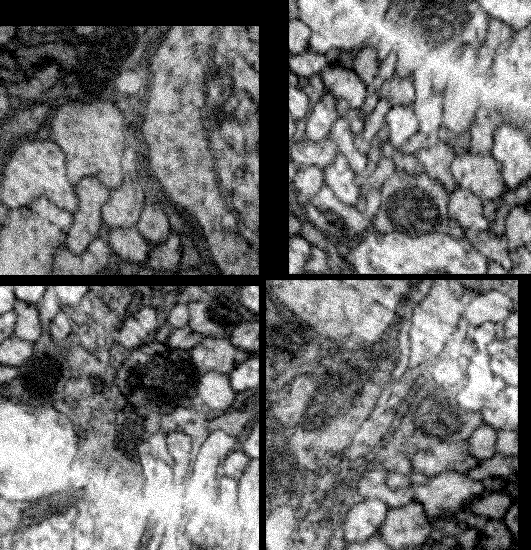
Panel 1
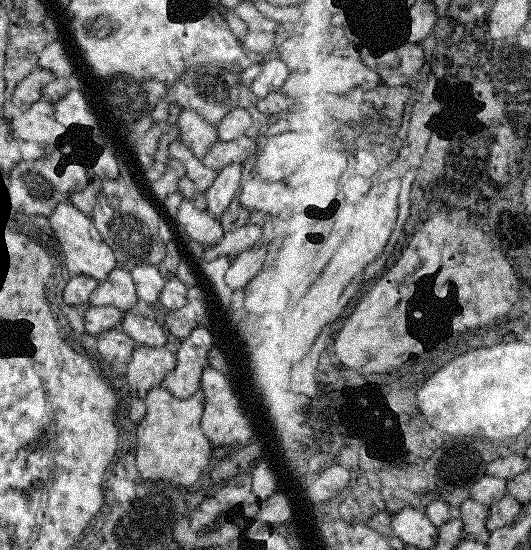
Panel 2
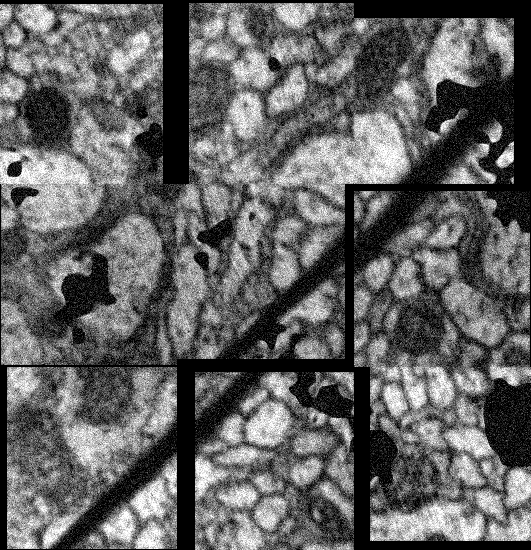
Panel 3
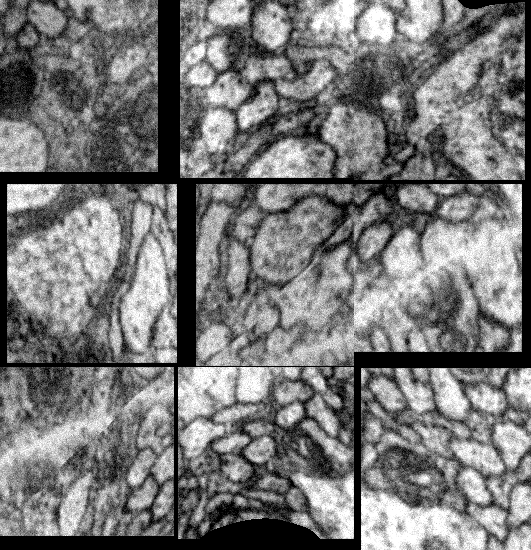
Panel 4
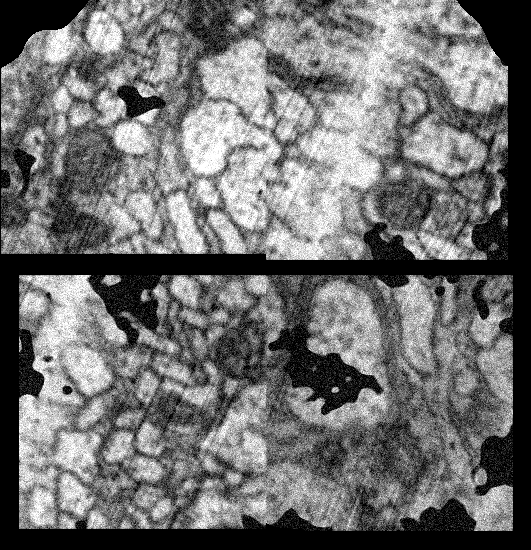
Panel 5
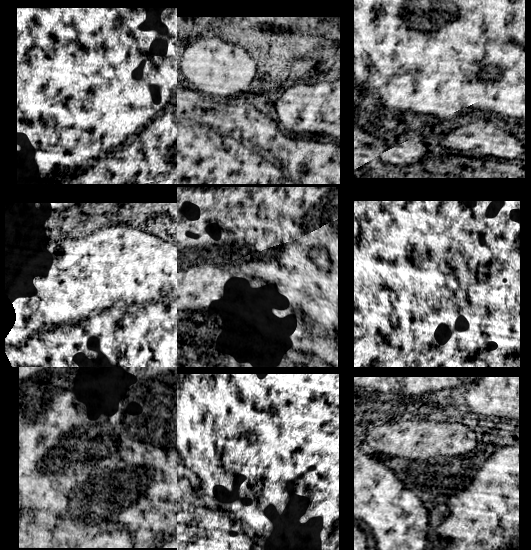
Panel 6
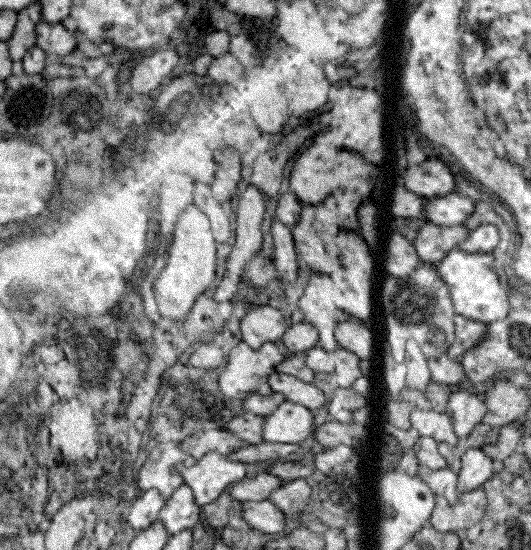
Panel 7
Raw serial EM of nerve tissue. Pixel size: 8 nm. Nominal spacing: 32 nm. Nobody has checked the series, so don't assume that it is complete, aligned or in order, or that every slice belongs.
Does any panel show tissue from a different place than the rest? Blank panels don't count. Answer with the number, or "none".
6

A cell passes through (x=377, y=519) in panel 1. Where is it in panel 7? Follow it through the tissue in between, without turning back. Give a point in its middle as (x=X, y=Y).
(x=145, y=511)

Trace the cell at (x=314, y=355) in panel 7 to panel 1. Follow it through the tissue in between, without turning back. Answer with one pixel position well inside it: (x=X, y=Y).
(x=307, y=63)

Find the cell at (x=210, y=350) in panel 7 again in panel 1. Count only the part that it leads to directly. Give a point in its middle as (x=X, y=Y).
(x=446, y=372)

